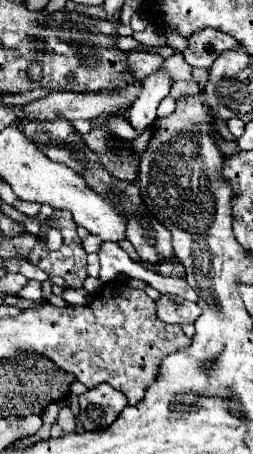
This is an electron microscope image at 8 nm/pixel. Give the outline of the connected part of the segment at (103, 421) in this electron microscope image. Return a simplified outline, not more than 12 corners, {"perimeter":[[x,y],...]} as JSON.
{"perimeter":[[113,386],[79,396],[83,428],[107,428],[127,406]]}

